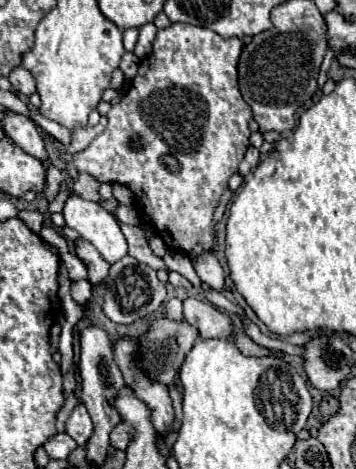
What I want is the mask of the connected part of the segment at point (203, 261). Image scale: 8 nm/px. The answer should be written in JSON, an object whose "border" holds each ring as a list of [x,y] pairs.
{"border":[[[206,251],[204,255],[200,255],[198,259],[194,259],[194,269],[198,273],[198,277],[202,279],[202,283],[210,285],[210,289],[224,289],[224,271],[216,259],[216,255],[212,251]]]}

